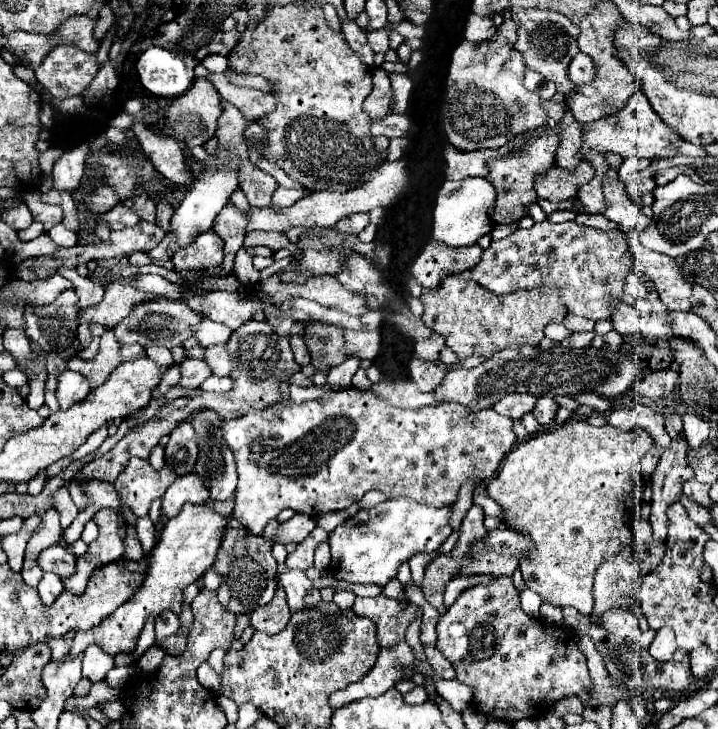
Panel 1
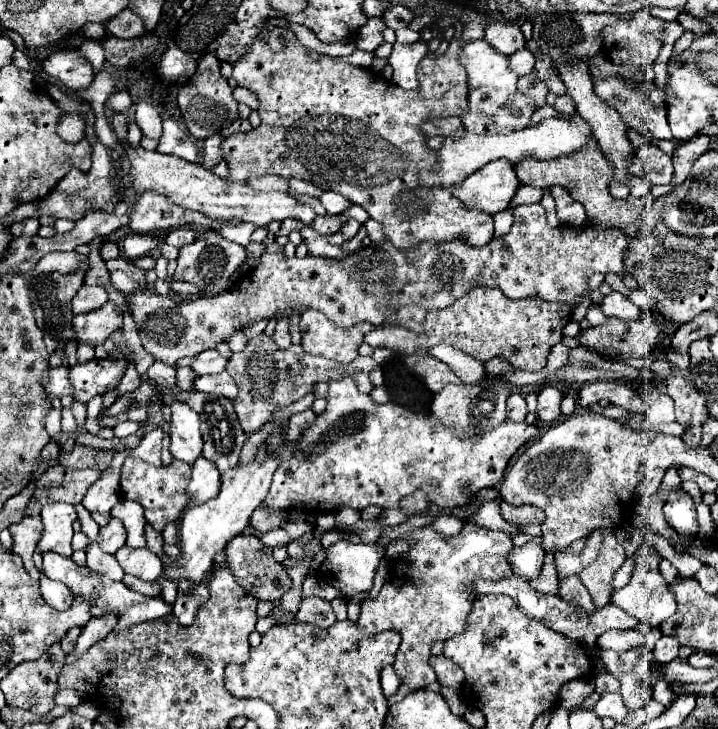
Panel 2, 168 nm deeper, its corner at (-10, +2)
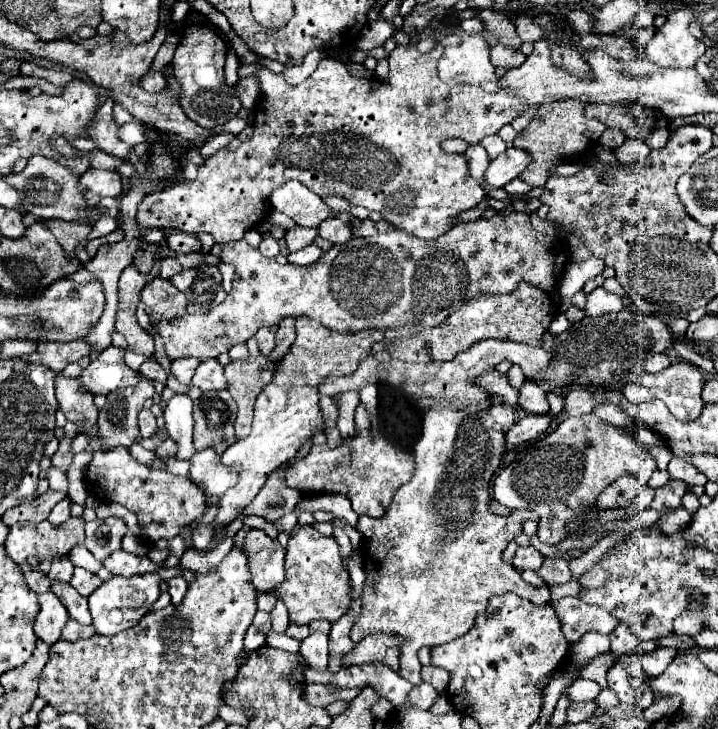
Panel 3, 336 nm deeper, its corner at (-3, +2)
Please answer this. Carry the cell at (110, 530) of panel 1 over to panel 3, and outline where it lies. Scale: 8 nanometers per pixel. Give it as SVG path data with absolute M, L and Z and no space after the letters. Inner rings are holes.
M97 519L85 523L85 545L99 559L105 561L113 551L121 549L121 539L127 527L121 519Z

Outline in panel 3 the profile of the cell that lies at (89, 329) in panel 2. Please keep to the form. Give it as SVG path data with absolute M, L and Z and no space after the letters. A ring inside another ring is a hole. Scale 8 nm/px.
M75 339L75 341L41 341L37 345L37 351L33 355L23 357L25 361L37 361L49 367L51 371L63 371L65 365L71 361L77 361L91 353L91 345L87 339Z

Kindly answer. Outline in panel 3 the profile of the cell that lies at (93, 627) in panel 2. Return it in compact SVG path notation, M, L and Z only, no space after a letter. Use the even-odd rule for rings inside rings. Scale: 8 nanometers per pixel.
M181 565L174 568L161 568L161 573L155 571L155 573L147 573L147 575L137 575L137 577L131 577L131 579L125 579L125 577L113 577L109 581L105 581L97 591L93 591L89 595L89 611L93 615L93 627L95 627L95 633L97 635L113 635L117 631L123 631L123 629L129 629L133 627L141 615L149 613L151 611L151 605L157 601L157 597L161 595L159 591L159 583L161 581L167 581L177 575L181 575L185 567Z

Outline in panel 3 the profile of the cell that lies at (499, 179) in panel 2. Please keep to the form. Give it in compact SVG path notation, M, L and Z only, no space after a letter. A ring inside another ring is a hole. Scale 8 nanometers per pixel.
M507 149L505 153L501 153L499 157L495 157L487 171L485 171L485 185L499 189L505 187L507 183L511 183L525 167L529 165L529 153L523 153L521 149Z

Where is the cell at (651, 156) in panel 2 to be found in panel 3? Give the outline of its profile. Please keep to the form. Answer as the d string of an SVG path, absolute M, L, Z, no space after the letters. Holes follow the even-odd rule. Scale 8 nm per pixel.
M625 139L625 143L615 151L617 161L623 167L635 167L639 165L641 159L645 159L651 153L649 145L645 141L637 141L637 139Z

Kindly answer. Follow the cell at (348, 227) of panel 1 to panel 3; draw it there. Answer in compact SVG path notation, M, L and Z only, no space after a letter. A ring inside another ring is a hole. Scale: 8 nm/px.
M329 217L329 219L325 219L325 221L317 227L317 231L319 231L319 237L323 237L323 239L335 243L335 245L337 245L337 243L347 243L347 241L353 237L351 229L349 229L339 217Z

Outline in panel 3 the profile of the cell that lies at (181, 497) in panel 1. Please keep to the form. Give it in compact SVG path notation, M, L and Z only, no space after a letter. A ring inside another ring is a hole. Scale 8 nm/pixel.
M213 449L197 451L189 463L189 479L199 485L207 497L221 497L221 493L237 483L237 469L225 469Z

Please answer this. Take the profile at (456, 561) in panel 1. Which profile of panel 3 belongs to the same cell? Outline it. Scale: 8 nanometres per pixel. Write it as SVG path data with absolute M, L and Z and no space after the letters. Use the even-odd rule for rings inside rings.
M449 401L433 403L423 417L423 433L415 445L417 471L409 483L401 485L381 519L361 517L357 531L361 527L363 535L363 567L367 573L363 587L363 611L355 625L351 627L351 639L357 643L375 631L389 631L403 637L401 645L401 667L399 673L413 685L421 685L419 675L421 663L417 651L421 647L435 647L463 637L477 613L487 607L489 597L497 593L515 593L537 605L547 605L549 587L533 587L525 583L517 569L505 565L501 551L513 541L515 533L521 531L525 519L537 519L533 511L513 511L509 517L497 517L489 511L489 481L501 465L501 449L505 445L505 435L495 429L493 417L487 409L481 411L479 405L469 405L465 409L453 407Z

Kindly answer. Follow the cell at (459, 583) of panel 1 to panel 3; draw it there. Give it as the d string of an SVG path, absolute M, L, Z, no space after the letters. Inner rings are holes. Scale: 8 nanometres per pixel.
M561 597L551 605L561 621L561 631L571 645L581 641L581 637L589 631L613 633L613 629L619 625L619 621L607 609L589 605L579 597Z

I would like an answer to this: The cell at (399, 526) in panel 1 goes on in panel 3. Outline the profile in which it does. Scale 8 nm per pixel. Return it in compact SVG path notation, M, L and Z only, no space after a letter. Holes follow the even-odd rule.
M311 527L299 529L287 545L285 555L285 581L277 587L275 595L281 597L289 609L289 619L297 625L311 623L315 619L327 619L333 623L341 617L349 603L349 573L343 565L339 545L333 537L323 537Z

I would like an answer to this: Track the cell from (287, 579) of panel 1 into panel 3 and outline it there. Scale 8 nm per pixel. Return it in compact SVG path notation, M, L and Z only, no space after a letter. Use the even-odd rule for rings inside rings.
M313 631L301 641L301 655L309 661L309 667L313 669L325 669L329 661L329 651L327 651L329 639L327 633L323 631Z

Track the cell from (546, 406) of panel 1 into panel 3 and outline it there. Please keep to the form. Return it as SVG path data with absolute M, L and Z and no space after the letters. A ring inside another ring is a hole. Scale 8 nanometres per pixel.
M525 381L523 387L519 389L519 405L533 415L547 415L549 413L549 403L547 403L547 393L531 381Z

